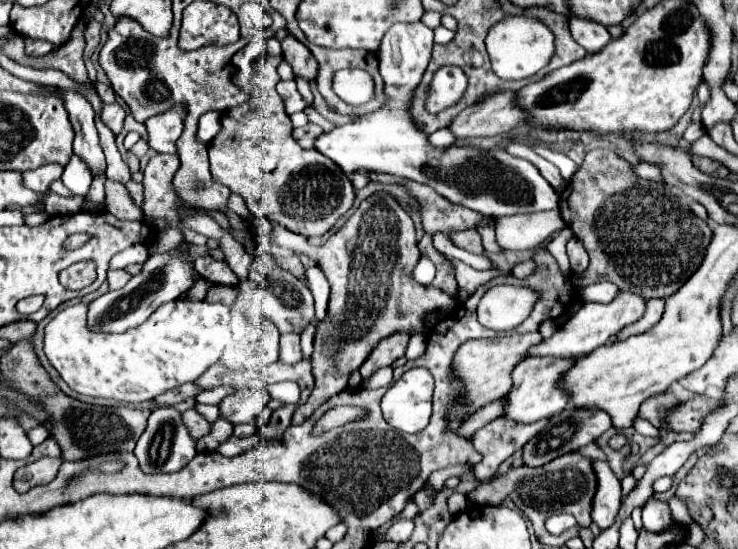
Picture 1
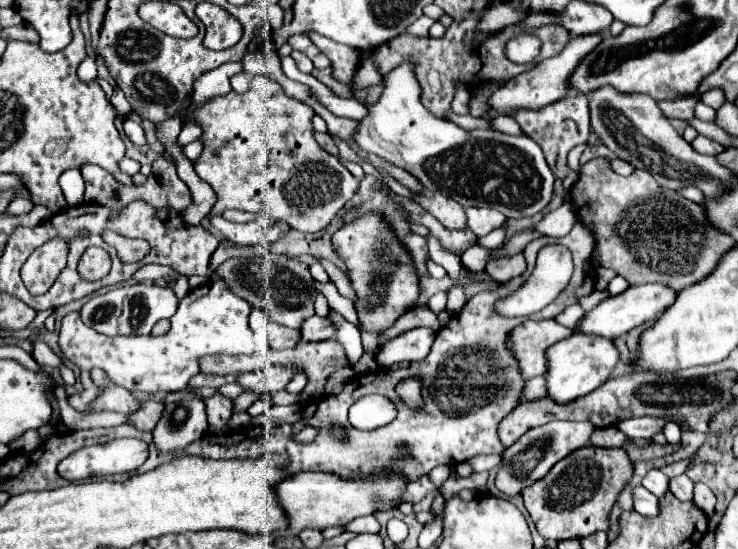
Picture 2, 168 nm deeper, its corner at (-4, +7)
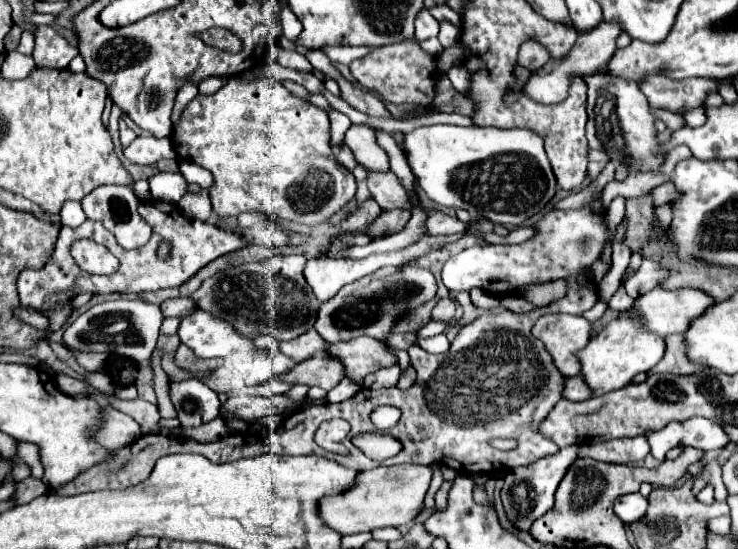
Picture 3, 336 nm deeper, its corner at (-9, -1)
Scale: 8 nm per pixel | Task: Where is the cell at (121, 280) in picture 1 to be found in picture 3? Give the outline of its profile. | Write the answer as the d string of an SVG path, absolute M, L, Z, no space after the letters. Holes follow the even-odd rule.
M282 257L278 273L262 273L262 269L252 271L252 265L254 263L250 263L250 271L246 269L246 265L238 265L218 271L210 279L206 279L200 289L192 293L192 301L196 303L196 307L218 315L232 325L238 325L238 331L252 339L262 331L272 335L276 341L290 341L312 329L314 319L318 317L320 303L318 299L314 299L314 293L304 279L306 257ZM260 313L264 313L264 319L260 319Z

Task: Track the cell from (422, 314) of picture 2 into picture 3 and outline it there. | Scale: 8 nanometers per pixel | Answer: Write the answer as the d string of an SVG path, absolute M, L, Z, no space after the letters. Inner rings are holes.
M440 299L438 305L434 307L432 311L432 319L434 321L452 321L454 319L454 311L456 311L456 305L452 299Z

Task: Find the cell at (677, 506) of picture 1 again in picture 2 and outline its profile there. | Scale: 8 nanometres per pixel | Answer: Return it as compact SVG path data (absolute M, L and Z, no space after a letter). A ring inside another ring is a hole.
M679 475L673 477L669 483L669 489L673 491L673 495L681 501L691 501L693 499L693 481L687 475Z

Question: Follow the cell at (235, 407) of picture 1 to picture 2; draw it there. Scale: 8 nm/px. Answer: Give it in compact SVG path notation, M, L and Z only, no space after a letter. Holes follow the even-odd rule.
M271 365L259 371L249 371L239 375L239 383L243 385L243 389L247 391L257 391L257 393L275 393L287 387L287 383L301 373L295 367L279 367L279 365Z

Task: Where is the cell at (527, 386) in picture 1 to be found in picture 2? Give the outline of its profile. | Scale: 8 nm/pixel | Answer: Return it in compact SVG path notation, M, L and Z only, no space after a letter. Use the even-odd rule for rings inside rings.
M573 333L571 337L551 345L547 351L549 371L545 373L545 379L549 387L549 397L557 399L557 403L569 403L577 397L583 397L595 391L609 379L617 361L619 361L619 351L613 339L599 337L599 335Z

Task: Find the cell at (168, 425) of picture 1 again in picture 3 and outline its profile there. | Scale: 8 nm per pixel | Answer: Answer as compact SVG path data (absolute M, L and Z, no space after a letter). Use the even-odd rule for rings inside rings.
M198 379L170 383L170 397L182 427L198 427L220 415L220 399Z

